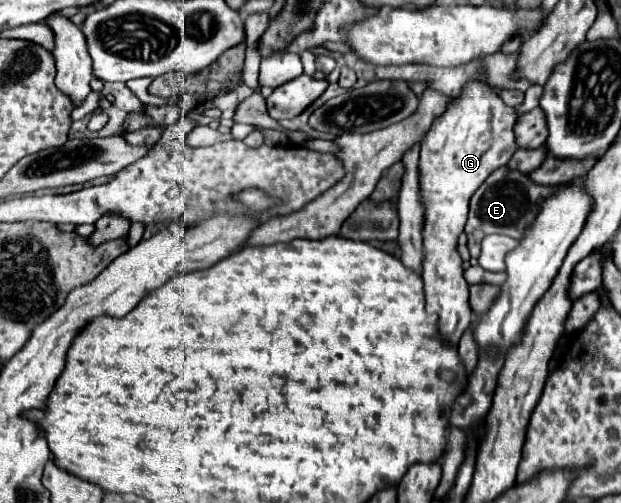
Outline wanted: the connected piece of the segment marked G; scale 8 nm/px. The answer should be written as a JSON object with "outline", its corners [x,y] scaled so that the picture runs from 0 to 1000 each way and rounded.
{"outline":[[[775,129],[765,149],[749,165],[742,185],[723,205],[720,225],[707,229],[694,256],[688,260],[684,276],[678,280],[678,316],[675,316],[675,340],[678,340],[678,376],[684,396],[684,447],[681,447],[681,491],[684,491],[684,515],[681,515],[681,559],[684,559],[684,590],[688,590],[688,622],[707,626],[707,662],[713,678],[723,690],[736,690],[742,666],[752,658],[755,642],[762,638],[762,618],[755,610],[755,567],[746,555],[746,531],[742,511],[736,503],[736,471],[746,463],[752,419],[755,419],[755,396],[771,376],[771,368],[800,336],[816,328],[823,308],[833,300],[826,249],[833,241],[833,225],[826,213],[816,213],[804,189],[797,185],[797,173],[781,165],[781,133]]]}

